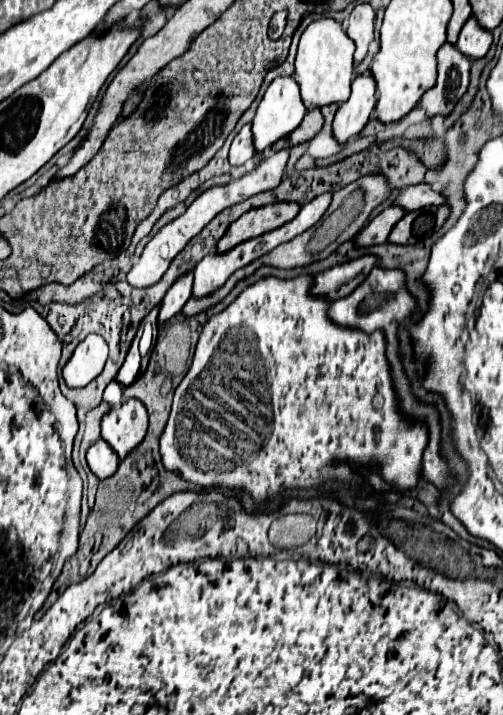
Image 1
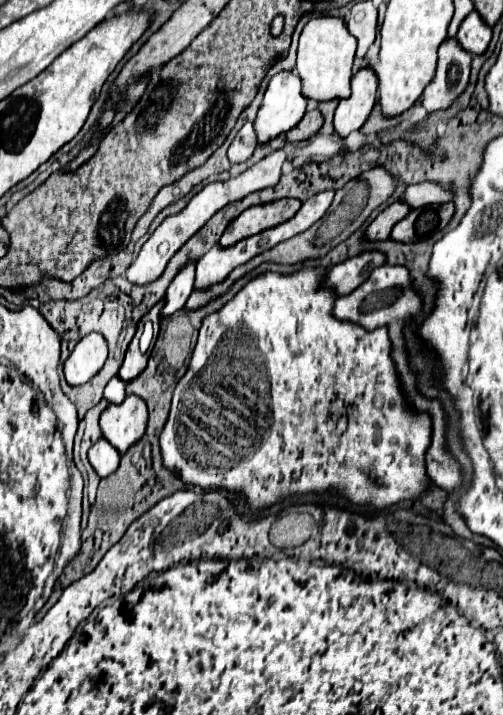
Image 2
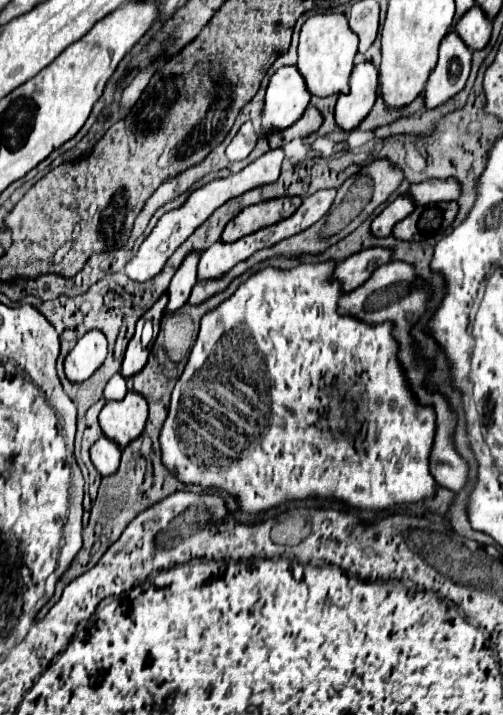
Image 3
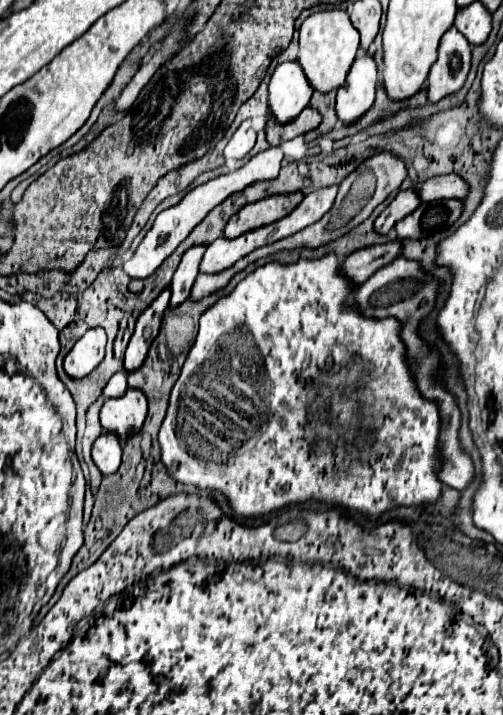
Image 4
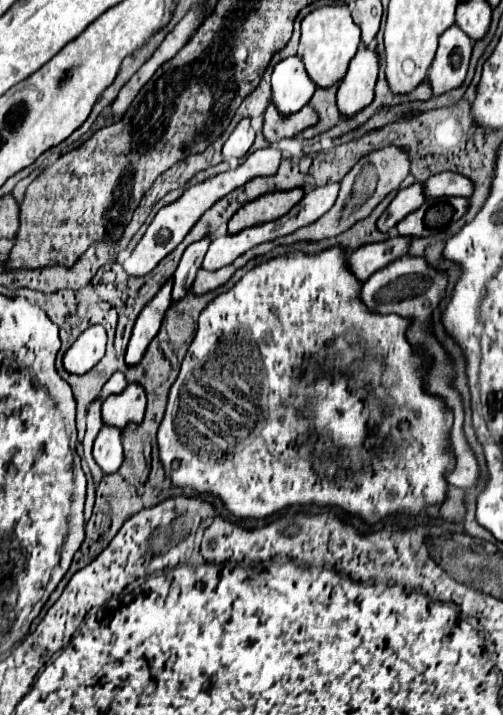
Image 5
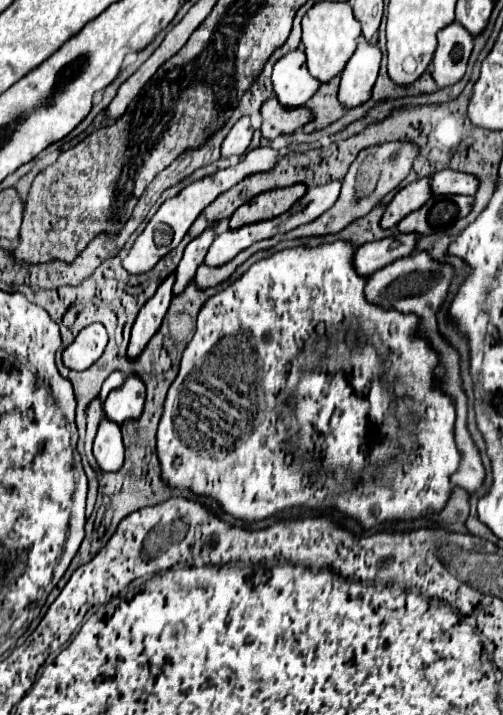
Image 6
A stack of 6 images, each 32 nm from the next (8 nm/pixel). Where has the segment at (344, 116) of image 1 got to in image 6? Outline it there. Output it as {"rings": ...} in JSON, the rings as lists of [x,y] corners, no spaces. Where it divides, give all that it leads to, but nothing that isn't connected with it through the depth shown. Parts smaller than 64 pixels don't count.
{"rings":[[[360,38],[358,48],[342,72],[338,100],[346,110],[352,110],[372,98],[372,86],[378,76],[382,52],[376,44]]]}

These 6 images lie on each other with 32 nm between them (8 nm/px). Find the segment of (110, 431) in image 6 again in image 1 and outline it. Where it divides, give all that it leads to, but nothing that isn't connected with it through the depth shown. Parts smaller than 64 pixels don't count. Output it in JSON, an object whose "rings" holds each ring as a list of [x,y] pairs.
{"rings":[[[96,440],[86,450],[86,462],[88,462],[88,468],[98,476],[98,480],[106,480],[118,468],[118,458],[104,440]]]}

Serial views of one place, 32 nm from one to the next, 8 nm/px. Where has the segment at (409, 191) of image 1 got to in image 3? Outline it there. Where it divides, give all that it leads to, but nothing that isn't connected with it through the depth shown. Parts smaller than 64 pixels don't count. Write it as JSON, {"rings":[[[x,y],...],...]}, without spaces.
{"rings":[[[426,180],[420,184],[412,184],[406,192],[416,206],[448,202],[460,196],[460,184],[456,180]]]}

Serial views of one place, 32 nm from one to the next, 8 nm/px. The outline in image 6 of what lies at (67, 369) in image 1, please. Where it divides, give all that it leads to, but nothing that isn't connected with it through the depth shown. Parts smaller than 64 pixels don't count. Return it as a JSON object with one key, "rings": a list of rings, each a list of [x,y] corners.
{"rings":[[[90,324],[64,350],[64,354],[62,354],[64,366],[70,370],[76,370],[76,372],[88,370],[104,354],[106,342],[108,342],[106,328],[102,324]]]}

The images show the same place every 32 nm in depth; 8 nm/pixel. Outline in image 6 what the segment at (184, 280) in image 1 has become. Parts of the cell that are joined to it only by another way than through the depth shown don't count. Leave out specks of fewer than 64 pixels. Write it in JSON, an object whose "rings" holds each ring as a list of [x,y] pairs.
{"rings":[[[208,228],[204,234],[200,234],[200,238],[194,238],[186,250],[184,250],[184,256],[176,268],[176,282],[174,282],[174,296],[178,296],[180,292],[184,292],[184,288],[194,280],[194,274],[198,270],[198,266],[204,262],[204,256],[210,248],[214,240],[214,230]]]}

